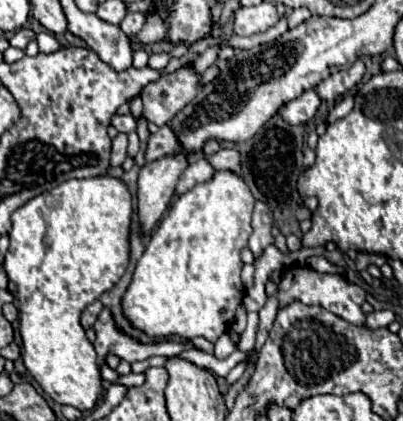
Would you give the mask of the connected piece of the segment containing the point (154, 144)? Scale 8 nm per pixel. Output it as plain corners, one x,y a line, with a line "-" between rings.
169,125
159,127
157,133
149,135
149,143
147,143
147,151
145,151
145,161
155,161
161,159
169,153
173,153
179,147
179,141
175,137
175,133
171,131

